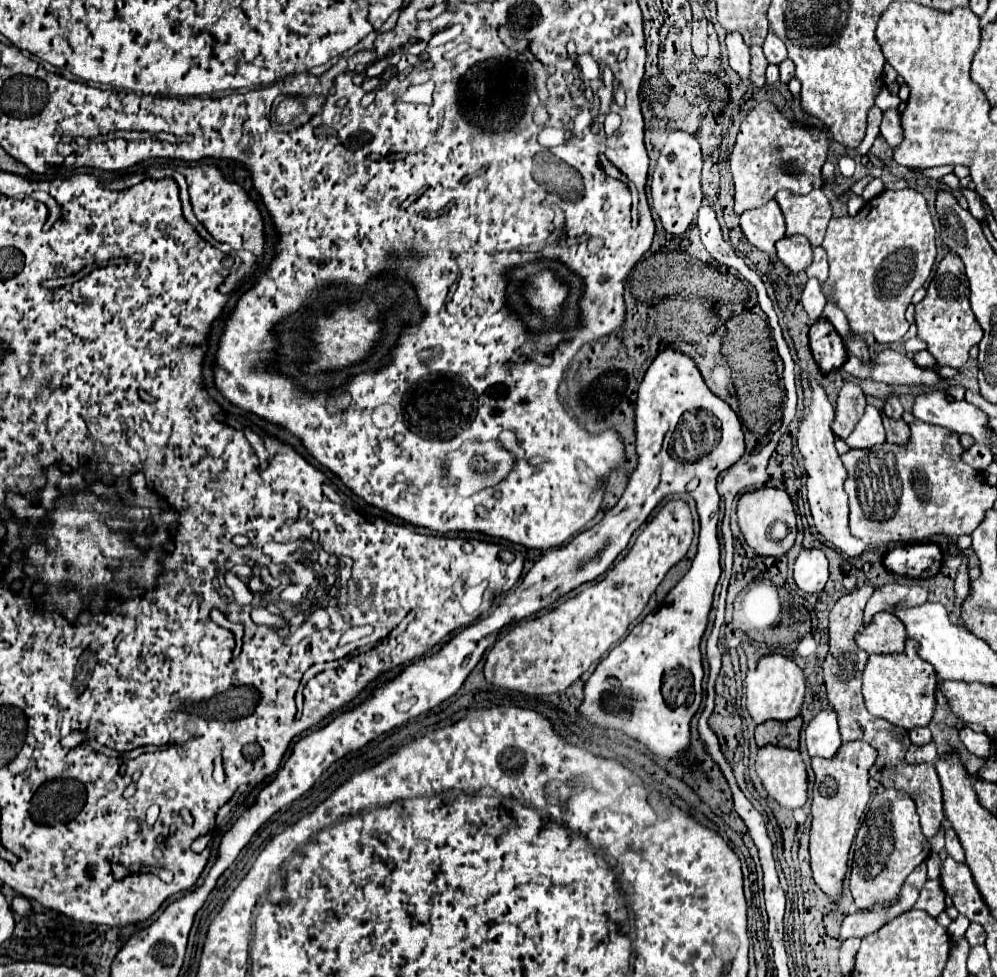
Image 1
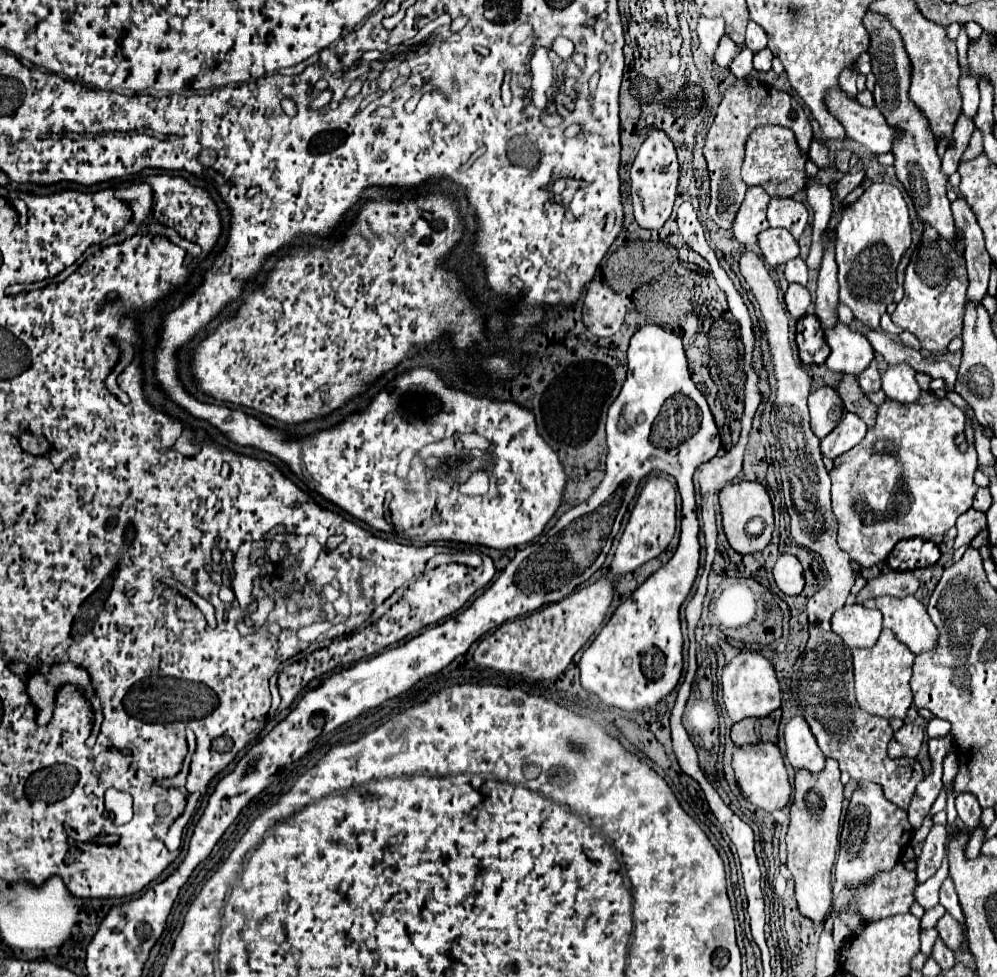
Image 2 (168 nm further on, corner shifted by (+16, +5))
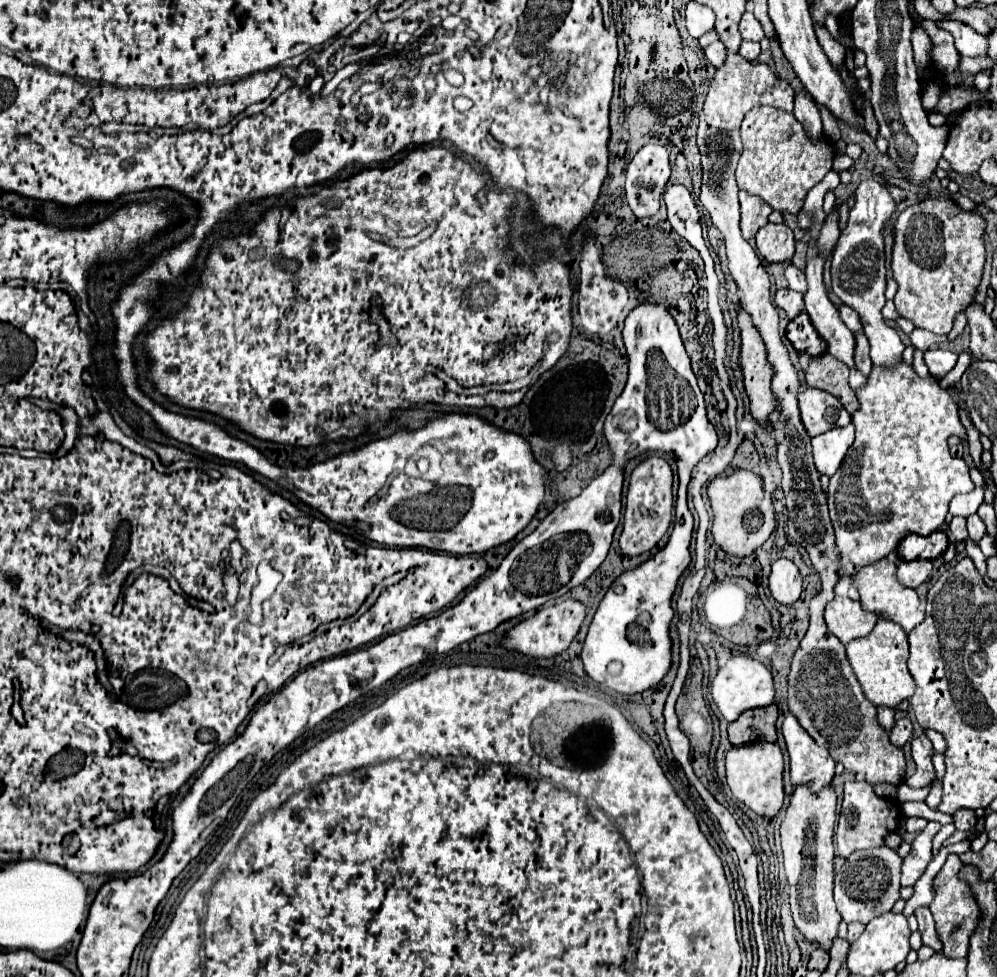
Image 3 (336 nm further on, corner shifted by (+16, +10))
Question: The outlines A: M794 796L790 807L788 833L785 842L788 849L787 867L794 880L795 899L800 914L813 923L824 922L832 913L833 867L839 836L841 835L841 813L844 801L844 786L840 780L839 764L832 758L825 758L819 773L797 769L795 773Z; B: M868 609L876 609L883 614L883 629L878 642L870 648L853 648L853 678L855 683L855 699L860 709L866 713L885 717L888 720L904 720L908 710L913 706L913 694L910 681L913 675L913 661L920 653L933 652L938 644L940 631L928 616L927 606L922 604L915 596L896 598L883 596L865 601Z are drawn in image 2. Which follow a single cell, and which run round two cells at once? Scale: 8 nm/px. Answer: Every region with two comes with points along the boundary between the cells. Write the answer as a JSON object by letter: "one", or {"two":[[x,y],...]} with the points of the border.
{"A":"one","B":{"two":[[883,628],[889,628],[895,637],[914,656]]}}

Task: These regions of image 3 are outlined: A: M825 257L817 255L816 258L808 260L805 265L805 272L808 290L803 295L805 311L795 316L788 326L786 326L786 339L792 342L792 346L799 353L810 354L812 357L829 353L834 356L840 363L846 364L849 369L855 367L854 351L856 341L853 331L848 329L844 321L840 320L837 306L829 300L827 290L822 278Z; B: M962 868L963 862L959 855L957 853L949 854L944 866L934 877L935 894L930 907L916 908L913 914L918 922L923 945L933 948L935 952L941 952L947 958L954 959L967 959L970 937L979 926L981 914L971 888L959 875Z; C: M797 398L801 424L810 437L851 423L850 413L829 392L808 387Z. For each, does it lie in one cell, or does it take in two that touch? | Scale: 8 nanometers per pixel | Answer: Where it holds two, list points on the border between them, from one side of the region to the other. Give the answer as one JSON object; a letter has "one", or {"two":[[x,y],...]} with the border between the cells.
{"A":{"two":[[805,311],[815,331],[825,342],[827,352]]},"B":{"two":[[929,907],[935,932],[941,944],[941,951]]},"C":"one"}

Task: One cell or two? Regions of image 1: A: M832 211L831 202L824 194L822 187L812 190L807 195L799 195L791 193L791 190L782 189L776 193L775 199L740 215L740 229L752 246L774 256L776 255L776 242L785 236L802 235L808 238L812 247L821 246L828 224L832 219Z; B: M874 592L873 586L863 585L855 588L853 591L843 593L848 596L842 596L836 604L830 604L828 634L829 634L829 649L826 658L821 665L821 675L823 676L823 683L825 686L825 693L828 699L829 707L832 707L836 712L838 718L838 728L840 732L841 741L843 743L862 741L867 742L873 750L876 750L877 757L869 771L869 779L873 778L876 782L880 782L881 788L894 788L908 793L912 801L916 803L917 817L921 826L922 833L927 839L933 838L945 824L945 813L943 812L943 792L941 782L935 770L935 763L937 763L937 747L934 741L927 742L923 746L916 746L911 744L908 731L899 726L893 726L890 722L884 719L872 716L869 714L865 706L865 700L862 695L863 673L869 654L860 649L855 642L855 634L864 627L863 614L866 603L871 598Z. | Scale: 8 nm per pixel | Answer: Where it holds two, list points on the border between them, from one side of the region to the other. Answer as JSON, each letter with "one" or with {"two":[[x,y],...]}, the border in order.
{"A":{"two":[[775,199],[784,219],[785,235]]},"B":{"two":[[911,744],[904,755],[904,759],[908,763],[922,764],[929,762],[934,765]]}}

